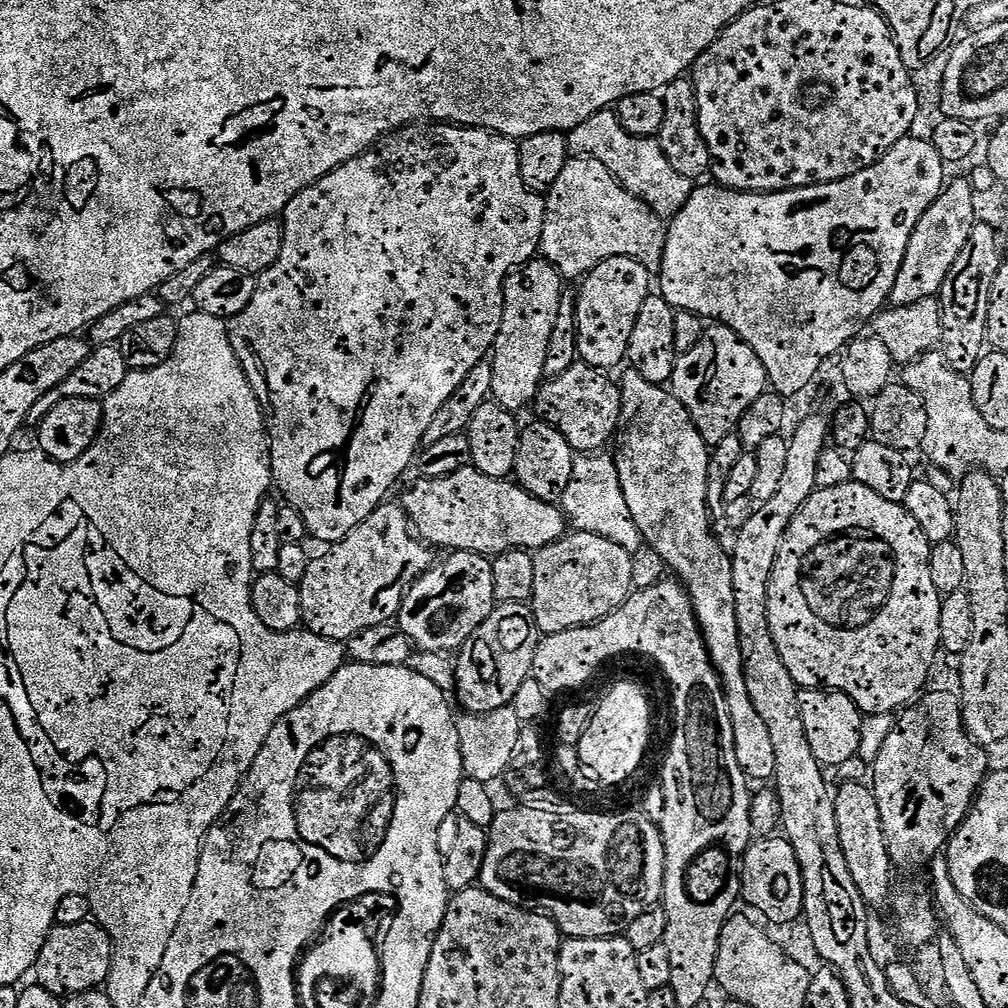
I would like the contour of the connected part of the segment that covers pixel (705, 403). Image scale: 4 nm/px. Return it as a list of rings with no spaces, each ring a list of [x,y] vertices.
[[[724,324],[705,327],[701,340],[694,348],[689,352],[681,352],[677,355],[674,374],[670,381],[672,395],[678,398],[678,402],[682,402],[682,406],[686,406],[694,426],[710,446],[722,442],[722,438],[733,435],[737,431],[742,414],[746,414],[746,410],[750,410],[750,405],[768,387],[768,375],[758,354],[754,354],[754,350],[750,350],[750,346],[746,346],[746,342],[742,338],[738,338],[738,334],[734,334],[734,330],[730,330]]]

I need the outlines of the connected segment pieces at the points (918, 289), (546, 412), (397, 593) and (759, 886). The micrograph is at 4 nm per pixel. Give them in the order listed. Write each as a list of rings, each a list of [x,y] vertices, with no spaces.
[[[968,178],[956,180],[947,185],[939,198],[922,214],[910,242],[906,246],[906,258],[902,258],[902,270],[894,278],[894,290],[890,301],[891,307],[914,306],[914,302],[930,300],[940,295],[950,268],[957,261],[962,246],[971,236],[972,228],[978,223],[976,217],[978,196],[972,191]]]
[[[578,362],[566,370],[566,374],[553,376],[540,385],[536,394],[534,409],[541,421],[550,425],[572,447],[576,454],[596,454],[608,443],[613,443],[620,426],[622,394],[620,385],[611,380],[607,371],[591,368],[589,364]]]
[[[385,502],[375,508],[346,538],[331,545],[320,557],[309,559],[308,569],[298,585],[302,598],[302,624],[305,629],[327,640],[346,642],[370,626],[387,624],[397,619],[408,588],[422,574],[431,570],[433,549],[414,535],[408,513],[399,503]]]
[[[756,838],[744,851],[742,861],[742,900],[753,904],[772,924],[792,924],[804,911],[802,870],[794,846],[786,838]]]

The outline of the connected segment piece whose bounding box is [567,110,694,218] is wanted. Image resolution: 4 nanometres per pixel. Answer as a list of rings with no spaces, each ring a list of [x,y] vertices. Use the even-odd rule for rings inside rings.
[[[605,110],[586,118],[586,122],[579,124],[567,133],[568,155],[572,158],[587,158],[602,162],[606,170],[615,178],[630,194],[634,194],[654,214],[662,218],[671,218],[686,206],[690,198],[694,181],[690,178],[682,178],[670,162],[666,162],[666,154],[662,150],[659,139],[647,136],[632,136],[620,125],[620,119],[615,111]]]

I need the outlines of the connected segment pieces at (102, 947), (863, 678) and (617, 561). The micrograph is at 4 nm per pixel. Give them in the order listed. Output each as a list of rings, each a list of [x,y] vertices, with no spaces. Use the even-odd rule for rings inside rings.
[[[85,922],[78,925],[62,925],[53,927],[52,931],[48,933],[48,937],[46,938],[46,942],[42,946],[42,950],[40,951],[40,957],[36,959],[36,967],[34,969],[34,976],[37,976],[39,987],[45,988],[46,990],[50,990],[54,995],[59,996],[61,998],[67,998],[73,996],[74,994],[78,994],[79,992],[91,992],[93,990],[99,989],[101,985],[105,983],[108,979],[108,975],[110,974],[110,970],[112,969],[112,940],[108,936],[108,931],[104,928],[100,927],[99,924],[95,922]]]
[[[855,482],[846,486],[833,488],[817,488],[812,497],[804,504],[802,510],[790,522],[785,530],[782,542],[778,546],[778,554],[774,562],[772,577],[768,583],[768,625],[774,638],[776,652],[790,670],[790,678],[804,690],[831,690],[844,692],[852,699],[864,716],[878,714],[896,714],[909,707],[925,691],[924,683],[932,672],[932,663],[936,660],[936,652],[941,651],[938,618],[940,617],[940,592],[934,586],[934,578],[930,578],[930,554],[932,543],[922,534],[922,526],[914,522],[903,504],[895,504]]]
[[[573,531],[533,555],[534,594],[530,601],[536,626],[544,636],[605,620],[627,602],[632,586],[632,553],[598,534]]]

